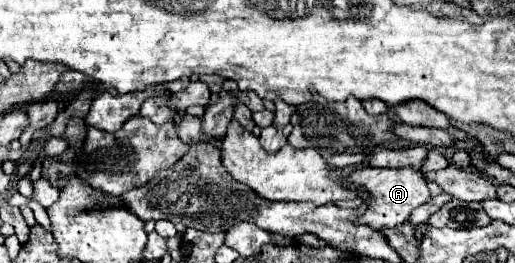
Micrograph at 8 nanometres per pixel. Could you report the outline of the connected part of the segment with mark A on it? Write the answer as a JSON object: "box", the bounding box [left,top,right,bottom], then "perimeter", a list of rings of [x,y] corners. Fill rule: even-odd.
{"box":[350,167,432,229],"perimeter":[[[364,167],[364,169],[356,169],[350,175],[350,181],[364,189],[370,197],[368,197],[368,211],[356,221],[356,223],[366,223],[374,229],[382,229],[382,227],[396,227],[400,223],[408,221],[408,215],[412,215],[412,211],[424,203],[428,203],[428,199],[432,197],[428,187],[426,187],[426,179],[420,171],[412,169],[412,167],[402,167],[402,169],[374,169],[374,167]]]}

